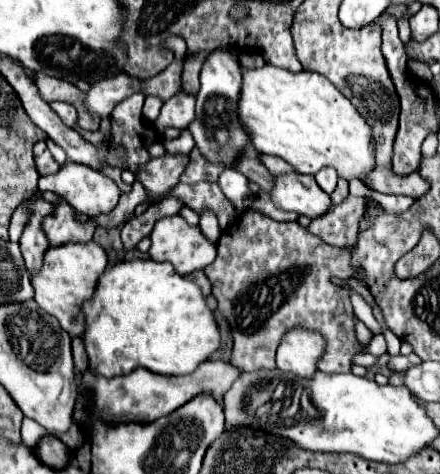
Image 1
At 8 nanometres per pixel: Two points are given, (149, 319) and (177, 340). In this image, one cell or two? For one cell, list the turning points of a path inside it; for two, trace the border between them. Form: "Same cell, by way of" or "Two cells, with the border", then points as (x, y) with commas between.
Same cell, by way of (176, 340)

